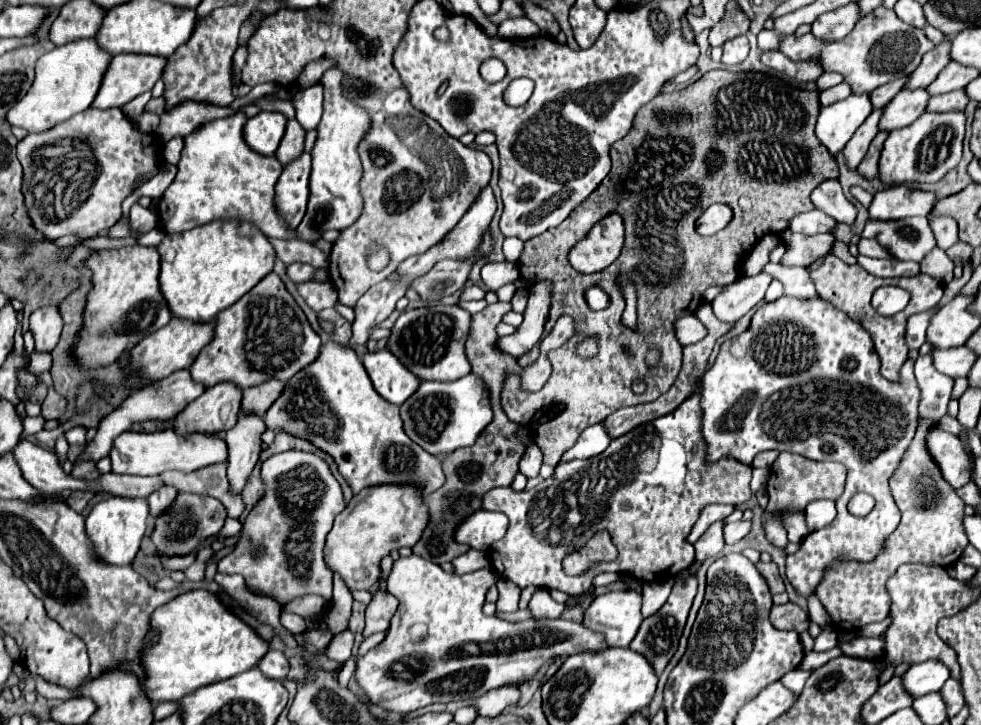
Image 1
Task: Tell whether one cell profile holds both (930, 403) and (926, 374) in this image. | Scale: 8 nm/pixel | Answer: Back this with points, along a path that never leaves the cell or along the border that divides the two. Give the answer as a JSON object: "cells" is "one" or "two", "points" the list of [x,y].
{"cells":"one","points":[[922,382]]}

